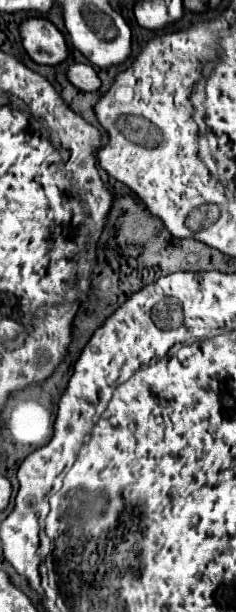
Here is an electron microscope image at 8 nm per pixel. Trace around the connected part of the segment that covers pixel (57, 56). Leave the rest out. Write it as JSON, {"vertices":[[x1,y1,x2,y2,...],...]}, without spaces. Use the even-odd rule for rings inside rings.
{"vertices":[[24,18,20,24,22,46,38,64,58,64,68,56,62,32,46,18]]}

